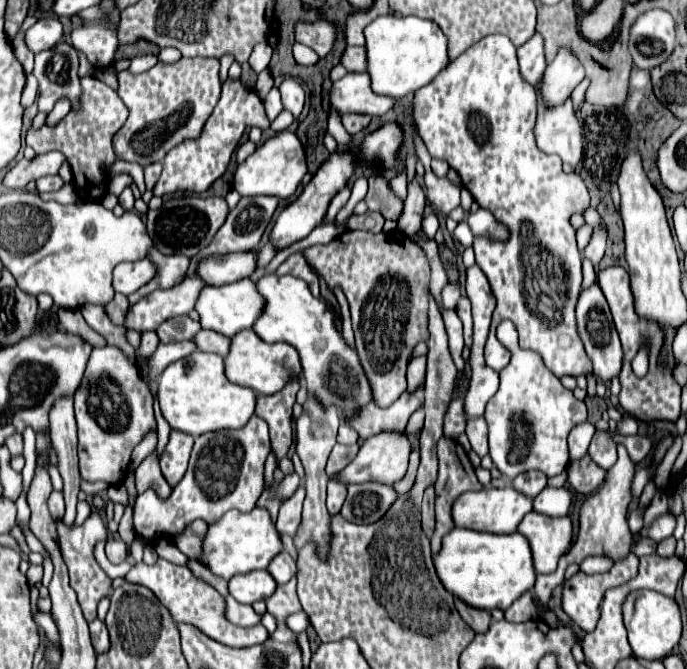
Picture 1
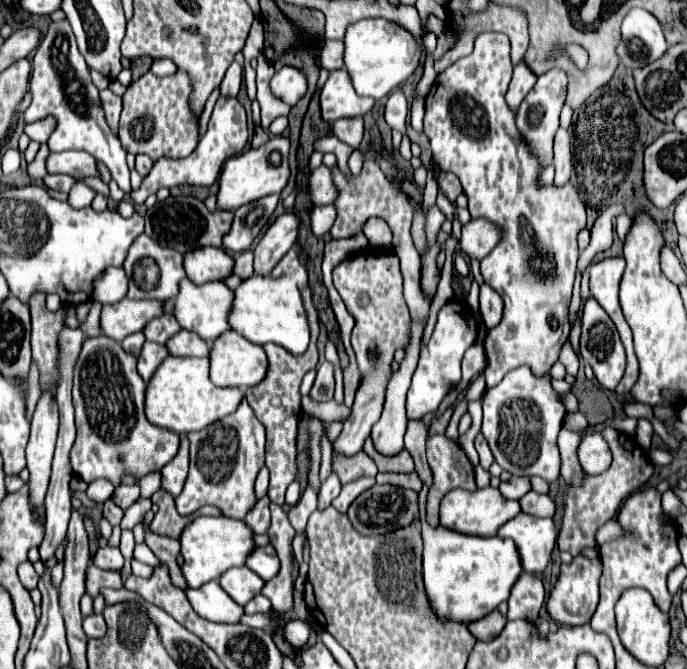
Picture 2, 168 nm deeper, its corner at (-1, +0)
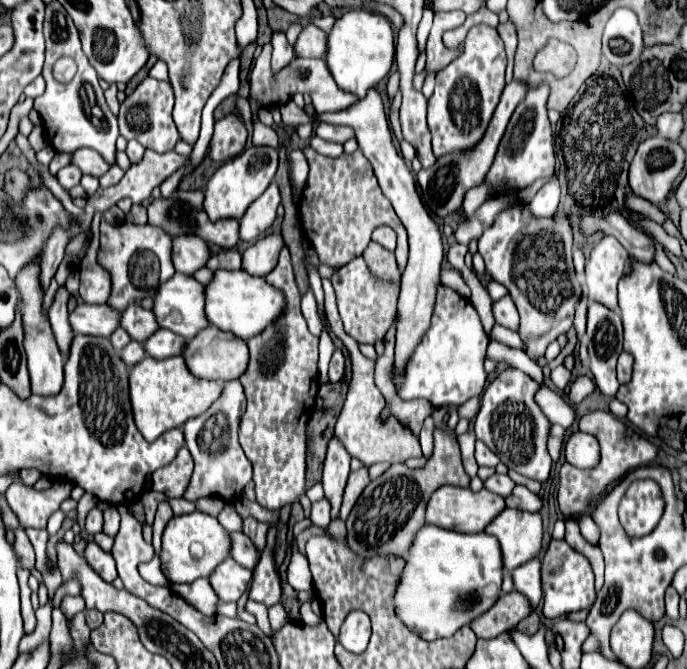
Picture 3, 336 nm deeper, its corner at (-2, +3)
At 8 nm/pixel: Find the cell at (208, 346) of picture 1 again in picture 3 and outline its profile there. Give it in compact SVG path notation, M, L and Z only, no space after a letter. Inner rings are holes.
M157 330L143 342L143 348L145 348L147 356L151 356L151 358L177 356L177 354L181 354L183 346L185 346L183 336L177 336L173 332L165 332L165 330Z

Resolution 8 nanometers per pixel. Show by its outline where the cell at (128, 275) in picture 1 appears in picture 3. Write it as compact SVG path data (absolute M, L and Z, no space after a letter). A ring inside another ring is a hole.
M95 214L90 230L92 240L86 256L79 264L81 268L81 286L79 286L79 296L87 304L105 304L109 298L109 274L97 264L96 249L99 247L99 226L102 214Z

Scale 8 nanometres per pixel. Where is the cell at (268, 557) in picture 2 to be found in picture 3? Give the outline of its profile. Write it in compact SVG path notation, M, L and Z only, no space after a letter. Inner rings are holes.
M231 532L231 558L241 566L253 570L257 564L257 550L243 532Z

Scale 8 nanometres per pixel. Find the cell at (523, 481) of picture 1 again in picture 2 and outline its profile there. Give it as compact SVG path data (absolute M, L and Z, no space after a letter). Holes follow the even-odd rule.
M512 477L510 481L500 483L500 491L506 495L506 499L522 499L532 489L528 477Z

